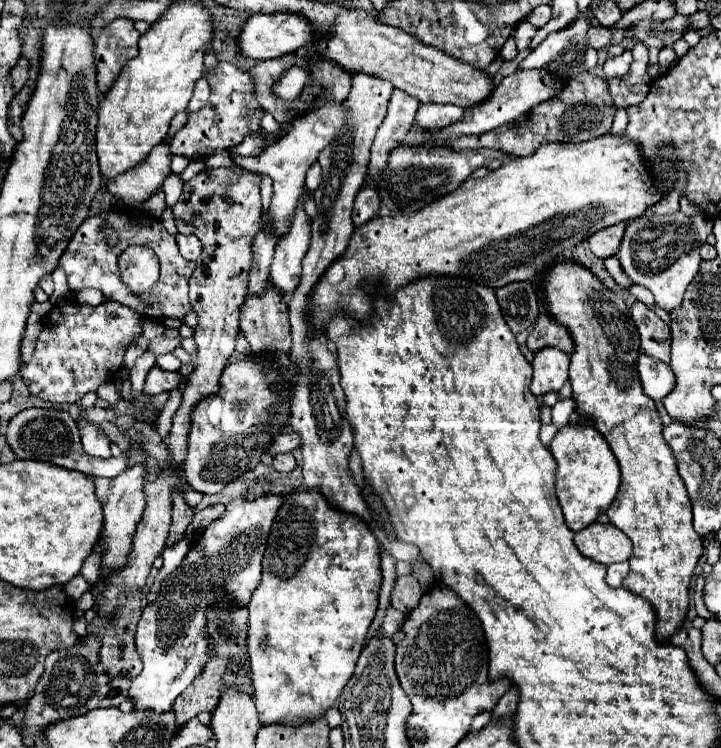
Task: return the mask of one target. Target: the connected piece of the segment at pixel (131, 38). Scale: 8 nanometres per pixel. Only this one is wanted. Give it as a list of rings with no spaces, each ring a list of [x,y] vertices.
[[[114,19],[108,27],[102,29],[96,39],[96,69],[98,69],[98,89],[102,95],[114,85],[122,67],[138,55],[140,33],[134,27],[132,19]]]

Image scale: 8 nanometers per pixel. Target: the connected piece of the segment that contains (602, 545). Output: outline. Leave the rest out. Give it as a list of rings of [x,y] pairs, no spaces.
[[[592,523],[586,529],[578,531],[574,537],[578,551],[602,565],[612,565],[620,561],[628,561],[632,555],[630,539],[612,523]]]

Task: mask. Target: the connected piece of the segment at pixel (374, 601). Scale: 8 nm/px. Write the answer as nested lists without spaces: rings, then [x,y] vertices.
[[[296,491],[288,495],[272,525],[262,559],[262,581],[248,607],[250,677],[262,725],[306,723],[308,719],[324,717],[334,707],[354,675],[354,665],[378,609],[382,581],[378,555],[380,545],[368,525],[332,509],[318,491]]]

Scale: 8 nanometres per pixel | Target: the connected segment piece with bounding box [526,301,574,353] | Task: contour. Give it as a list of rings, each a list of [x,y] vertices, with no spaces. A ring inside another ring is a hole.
[[[544,301],[540,303],[540,315],[538,315],[538,319],[534,323],[534,329],[528,335],[526,345],[534,353],[540,351],[542,347],[560,347],[566,353],[574,351],[574,339],[572,339],[570,331],[550,317],[550,313],[546,311]]]

